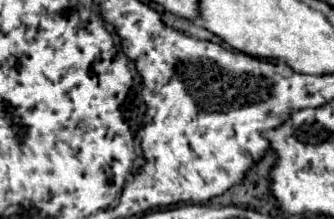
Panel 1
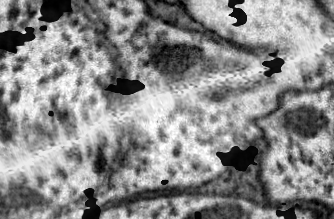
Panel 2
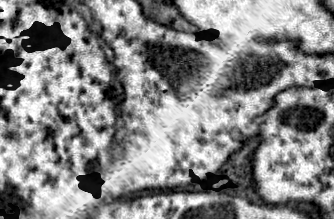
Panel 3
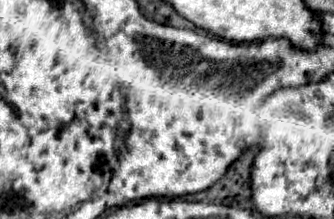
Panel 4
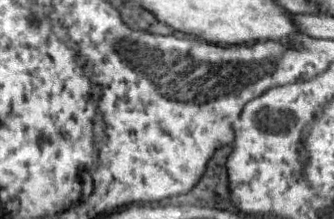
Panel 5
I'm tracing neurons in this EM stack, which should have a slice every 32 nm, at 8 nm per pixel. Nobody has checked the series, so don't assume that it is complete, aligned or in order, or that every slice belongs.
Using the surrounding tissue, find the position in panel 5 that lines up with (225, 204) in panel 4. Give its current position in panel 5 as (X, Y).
(211, 204)

